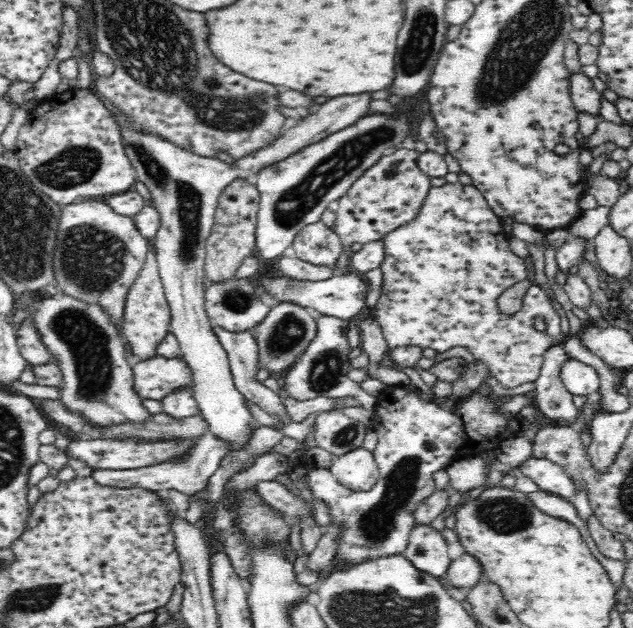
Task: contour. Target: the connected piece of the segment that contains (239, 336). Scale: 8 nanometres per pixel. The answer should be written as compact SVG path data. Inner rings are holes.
M215 326L214 329L215 335L219 337L219 341L223 343L223 347L227 351L234 382L239 392L243 393L253 404L257 404L265 414L277 418L279 422L283 422L283 424L291 424L291 422L294 422L292 416L285 409L285 403L283 403L284 395L275 394L273 390L269 390L267 386L264 386L264 384L261 384L257 380L257 372L259 371L259 343L257 343L253 331L247 329L233 332L220 329L218 326Z

